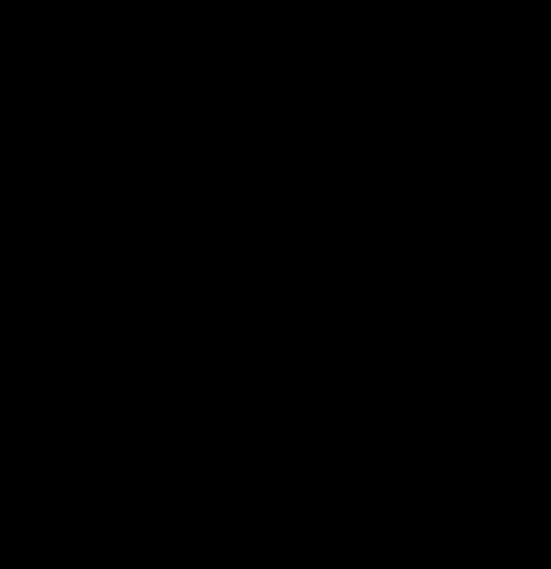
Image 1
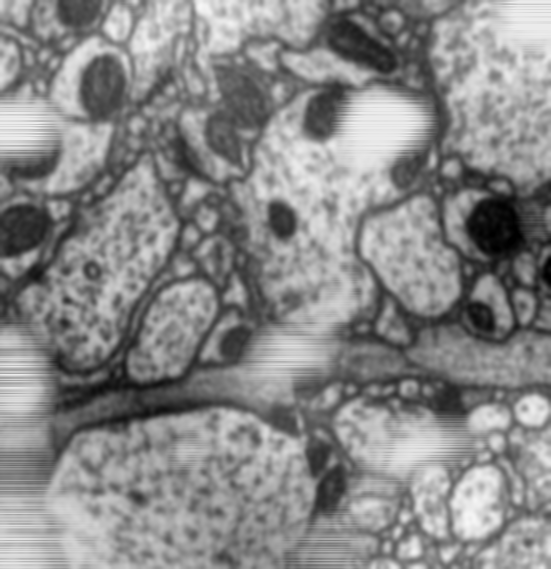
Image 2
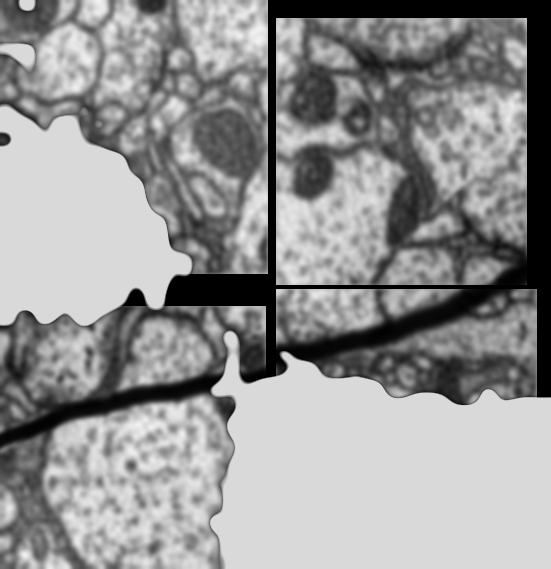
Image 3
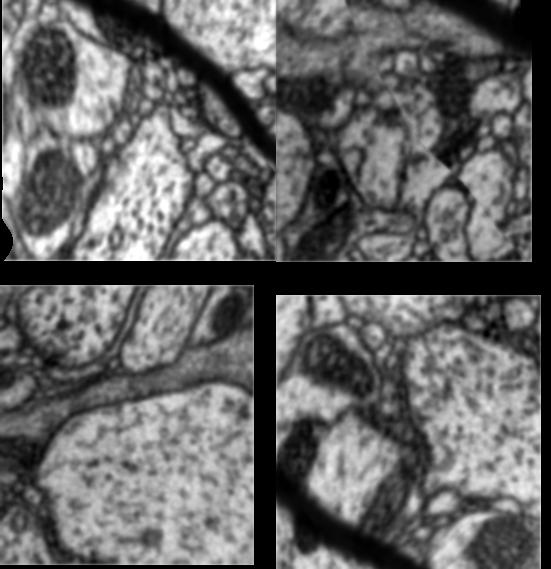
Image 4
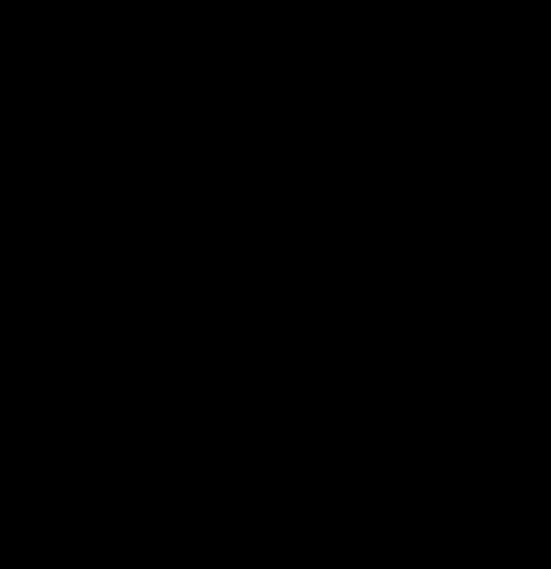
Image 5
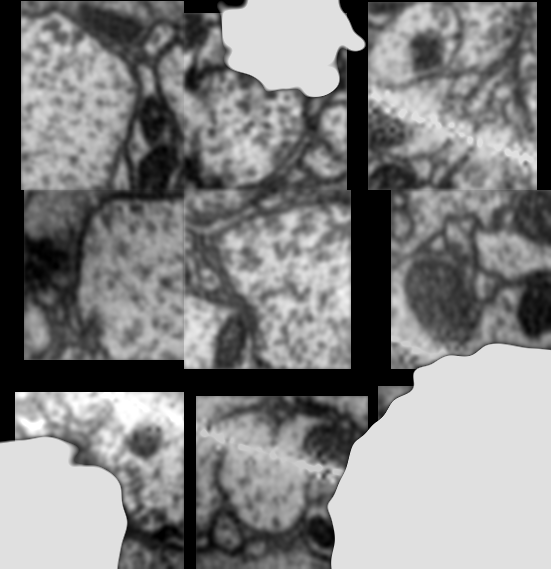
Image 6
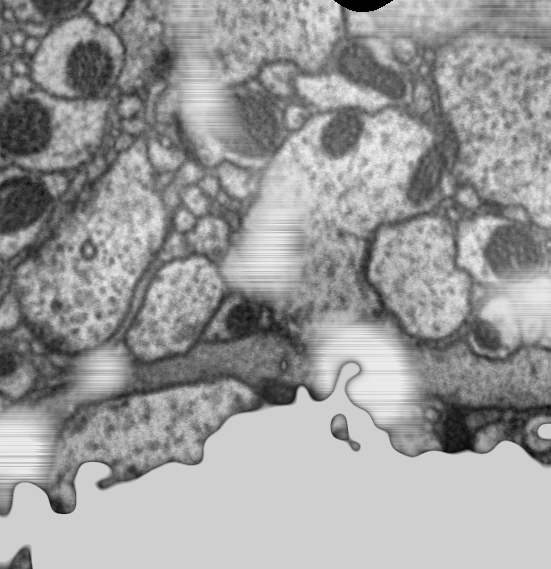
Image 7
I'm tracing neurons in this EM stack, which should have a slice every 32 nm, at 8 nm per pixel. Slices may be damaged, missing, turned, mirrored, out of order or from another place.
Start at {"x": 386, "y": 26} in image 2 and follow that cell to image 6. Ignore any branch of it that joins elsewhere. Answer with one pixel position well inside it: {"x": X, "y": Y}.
{"x": 184, "y": 237}

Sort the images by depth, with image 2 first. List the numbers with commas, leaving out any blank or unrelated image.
2, 4, 7, 6, 3

